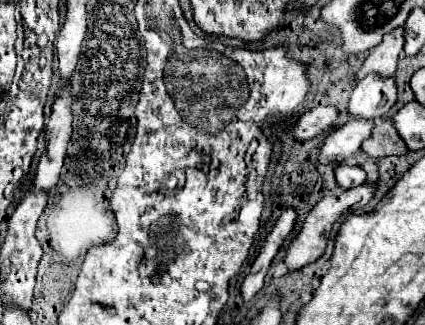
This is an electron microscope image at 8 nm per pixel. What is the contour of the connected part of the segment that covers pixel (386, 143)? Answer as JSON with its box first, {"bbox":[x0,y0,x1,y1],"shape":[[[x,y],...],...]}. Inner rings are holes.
{"bbox":[363,118,407,158],"shape":[[[391,118],[375,120],[371,136],[363,142],[363,152],[371,158],[385,158],[385,156],[403,156],[407,154],[407,146],[401,136],[395,132]]]}

